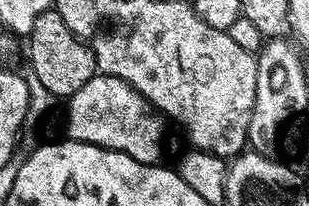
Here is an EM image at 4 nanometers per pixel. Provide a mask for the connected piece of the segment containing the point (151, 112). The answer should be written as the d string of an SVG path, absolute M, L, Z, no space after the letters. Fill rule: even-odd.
M96 75L92 79L88 79L88 83L84 83L84 87L80 87L80 91L76 91L76 95L68 98L67 105L70 106L66 109L65 136L69 140L92 143L96 147L120 151L145 165L157 165L163 160L162 144L166 141L167 122L159 116L147 97L137 93L131 85L124 83L120 78Z

